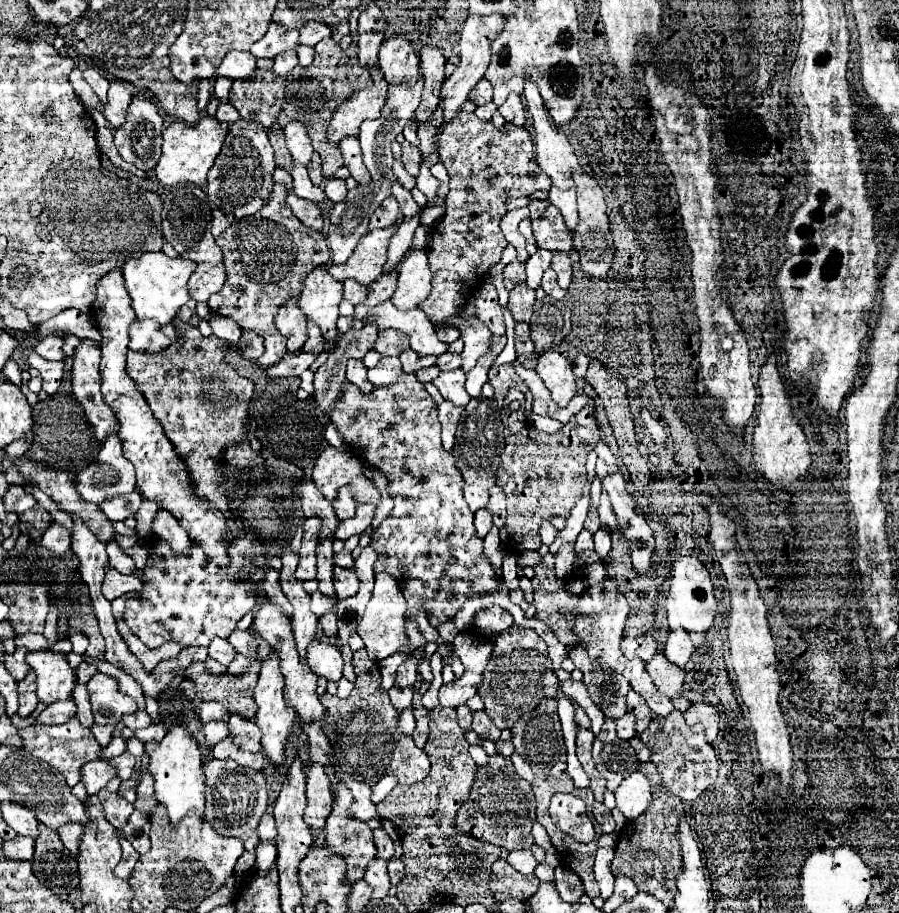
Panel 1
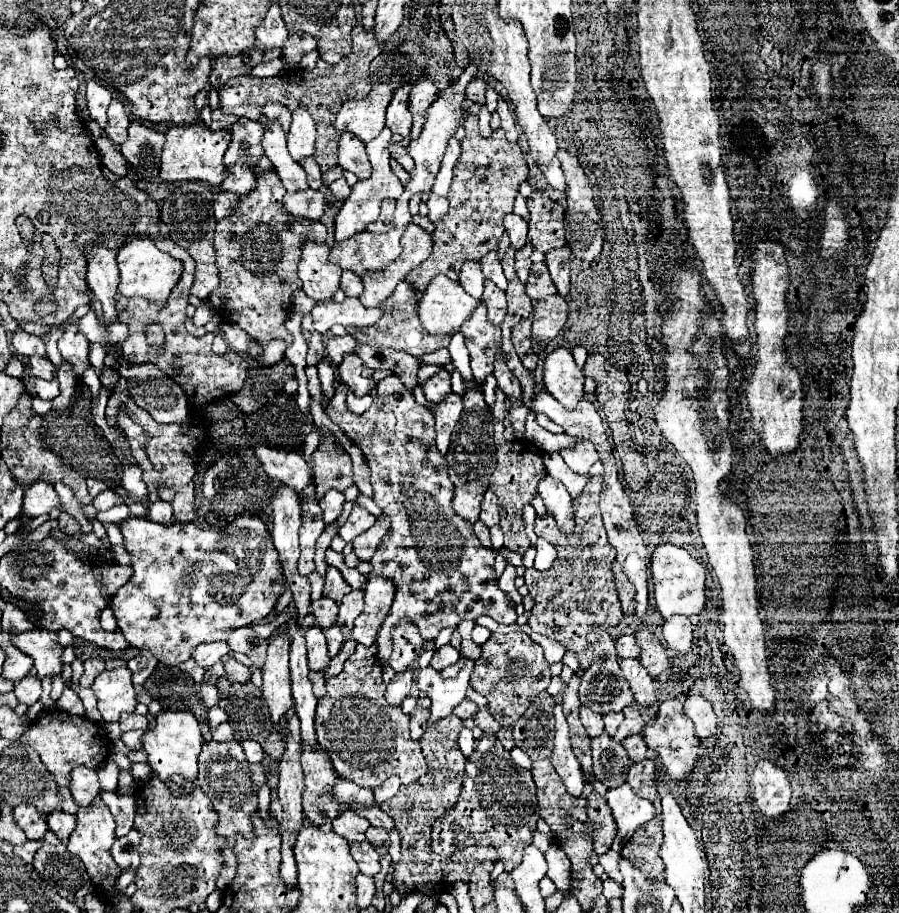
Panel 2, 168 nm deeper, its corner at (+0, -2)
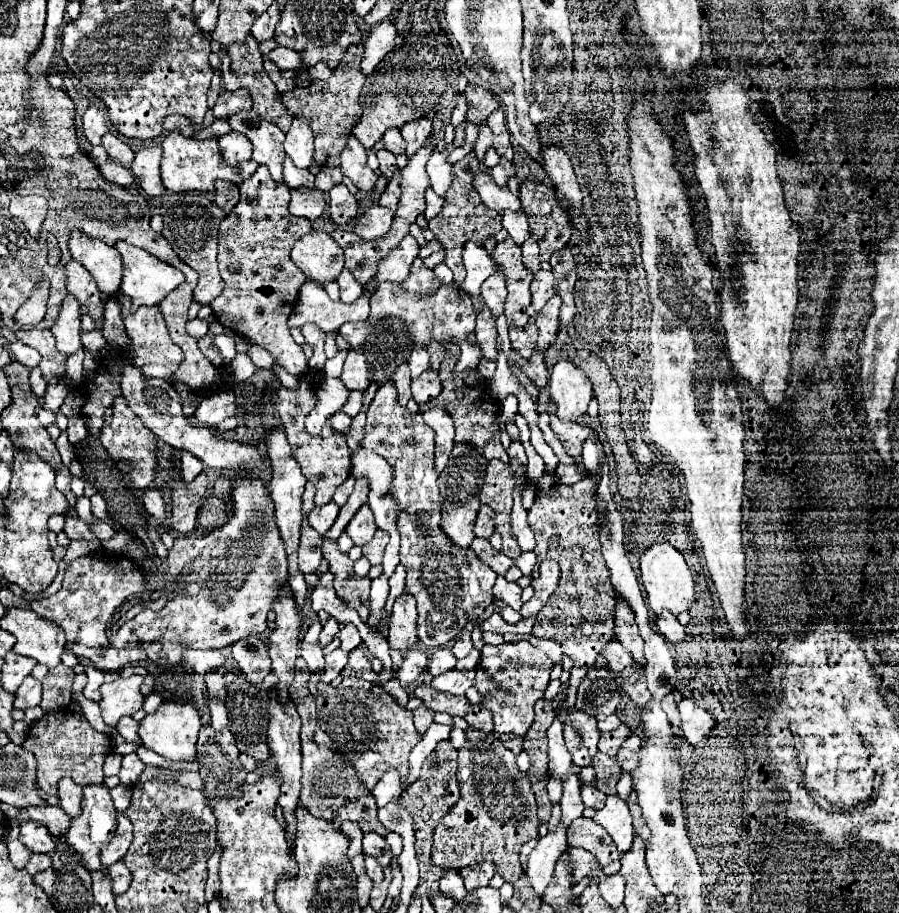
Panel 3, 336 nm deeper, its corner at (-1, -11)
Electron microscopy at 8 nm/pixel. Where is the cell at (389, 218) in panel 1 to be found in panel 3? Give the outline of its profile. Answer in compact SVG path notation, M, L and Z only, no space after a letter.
M371 205L359 219L355 225L355 233L359 237L363 237L365 241L383 237L393 223L393 211L381 205Z

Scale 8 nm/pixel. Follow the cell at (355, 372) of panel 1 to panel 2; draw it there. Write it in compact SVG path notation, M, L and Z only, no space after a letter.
M346 354L342 364L338 366L342 382L350 386L350 390L358 396L368 394L372 388L376 388L376 382L372 378L372 370L366 368L358 354Z

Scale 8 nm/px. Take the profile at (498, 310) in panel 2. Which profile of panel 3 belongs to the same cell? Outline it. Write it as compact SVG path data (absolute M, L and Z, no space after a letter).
M493 273L489 279L485 279L483 287L481 287L481 295L483 295L487 307L491 309L493 317L497 319L503 313L503 305L505 305L505 297L507 297L505 275Z

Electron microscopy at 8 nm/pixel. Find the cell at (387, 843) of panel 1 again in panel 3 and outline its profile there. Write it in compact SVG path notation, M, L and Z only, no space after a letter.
M367 833L363 837L363 853L375 857L383 867L387 867L391 863L391 857L393 857L387 841L377 833Z

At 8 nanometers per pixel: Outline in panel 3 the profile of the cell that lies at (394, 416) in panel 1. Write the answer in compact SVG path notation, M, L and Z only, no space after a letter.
M393 383L377 389L367 411L365 431L363 447L387 459L395 469L393 495L401 507L401 563L407 569L405 591L417 601L417 637L427 647L441 647L459 637L463 627L487 609L493 601L491 587L495 585L497 573L481 563L471 549L451 545L441 531L441 495L437 487L437 473L433 471L435 431L419 413L409 413L399 405Z

